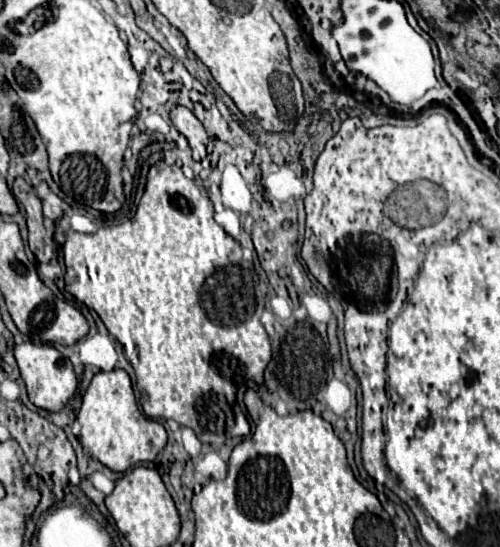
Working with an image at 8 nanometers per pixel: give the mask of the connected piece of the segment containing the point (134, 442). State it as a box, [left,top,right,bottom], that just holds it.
[76,370,166,472]

